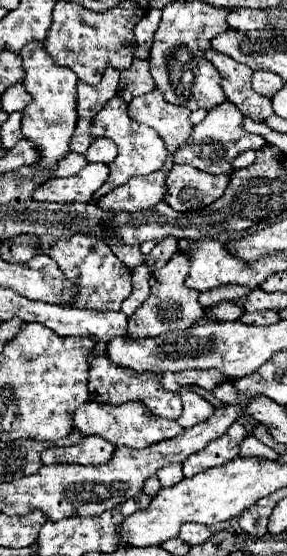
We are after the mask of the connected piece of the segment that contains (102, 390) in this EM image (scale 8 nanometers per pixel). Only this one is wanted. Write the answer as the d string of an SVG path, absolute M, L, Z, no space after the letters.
M97 355L89 359L89 401L99 401L99 403L109 403L109 405L121 405L127 401L139 401L147 409L151 409L153 417L169 417L177 419L181 413L181 397L179 393L165 391L161 385L161 377L155 373L143 373L143 375L133 375L129 369L115 367L107 355Z

